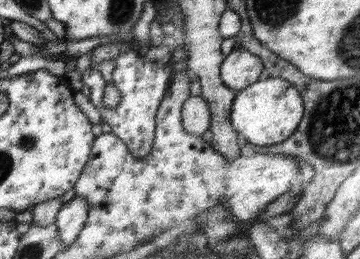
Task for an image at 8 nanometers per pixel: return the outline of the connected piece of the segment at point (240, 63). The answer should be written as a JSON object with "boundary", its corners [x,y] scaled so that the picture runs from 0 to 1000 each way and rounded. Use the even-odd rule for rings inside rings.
{"boundary":[[[667,189],[631,205],[611,274],[622,324],[650,351],[672,351],[719,313],[731,232],[714,208]]]}

